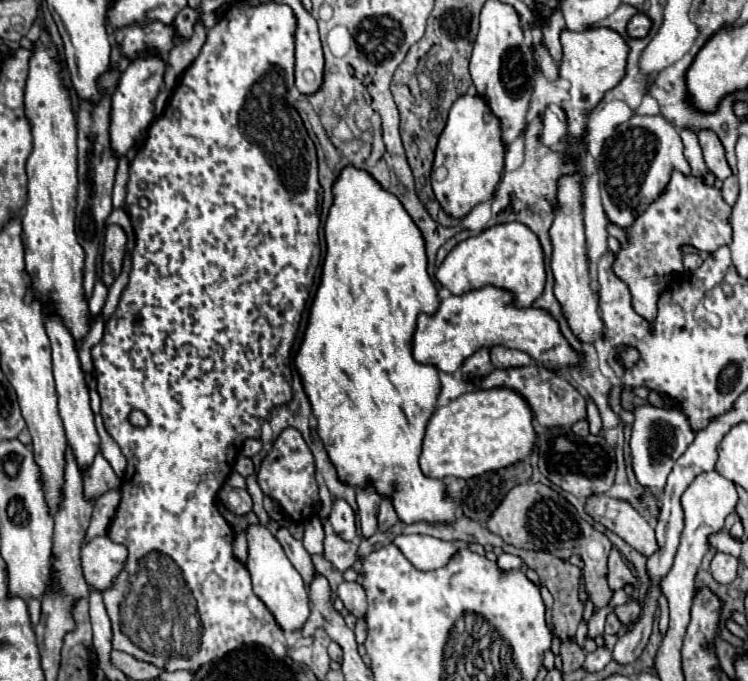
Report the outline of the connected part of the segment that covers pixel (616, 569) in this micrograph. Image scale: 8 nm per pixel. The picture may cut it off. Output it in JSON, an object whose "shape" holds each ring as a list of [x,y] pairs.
{"shape":[[[615,548],[609,554],[607,566],[609,571],[608,579],[612,581],[612,591],[614,592],[627,584],[631,584],[634,587],[633,593],[636,593],[637,598],[639,592],[638,581]]]}

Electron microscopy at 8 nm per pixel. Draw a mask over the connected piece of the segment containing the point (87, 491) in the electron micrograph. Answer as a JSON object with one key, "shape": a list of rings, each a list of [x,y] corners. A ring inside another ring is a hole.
{"shape":[[[97,454],[95,460],[83,470],[83,494],[85,500],[97,500],[99,496],[103,496],[105,492],[119,488],[121,480],[115,480],[115,472],[111,468],[111,464]]]}

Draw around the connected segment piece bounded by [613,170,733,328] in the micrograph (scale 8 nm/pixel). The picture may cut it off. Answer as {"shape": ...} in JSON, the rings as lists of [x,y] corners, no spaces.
{"shape":[[[675,170],[659,198],[635,216],[635,222],[625,228],[625,234],[627,242],[615,254],[613,272],[627,284],[633,310],[653,328],[661,292],[685,274],[683,246],[693,246],[697,252],[715,252],[731,244],[731,206],[725,204],[719,188],[709,186],[703,178],[685,176]]]}

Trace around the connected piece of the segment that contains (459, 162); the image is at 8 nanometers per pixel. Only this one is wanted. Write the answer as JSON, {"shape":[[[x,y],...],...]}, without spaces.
{"shape":[[[459,96],[451,106],[447,124],[439,136],[431,172],[433,192],[441,208],[455,218],[463,218],[479,202],[489,200],[503,176],[503,158],[505,144],[501,144],[501,120],[489,112],[489,106],[481,96]]]}

